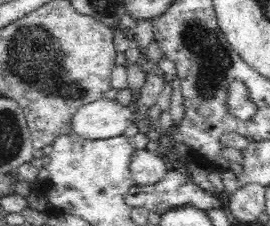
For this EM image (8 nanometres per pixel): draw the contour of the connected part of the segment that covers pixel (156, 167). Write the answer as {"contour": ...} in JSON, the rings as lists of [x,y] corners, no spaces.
{"contour":[[[148,149],[136,150],[130,162],[130,174],[135,185],[155,184],[168,170],[166,162]]]}

